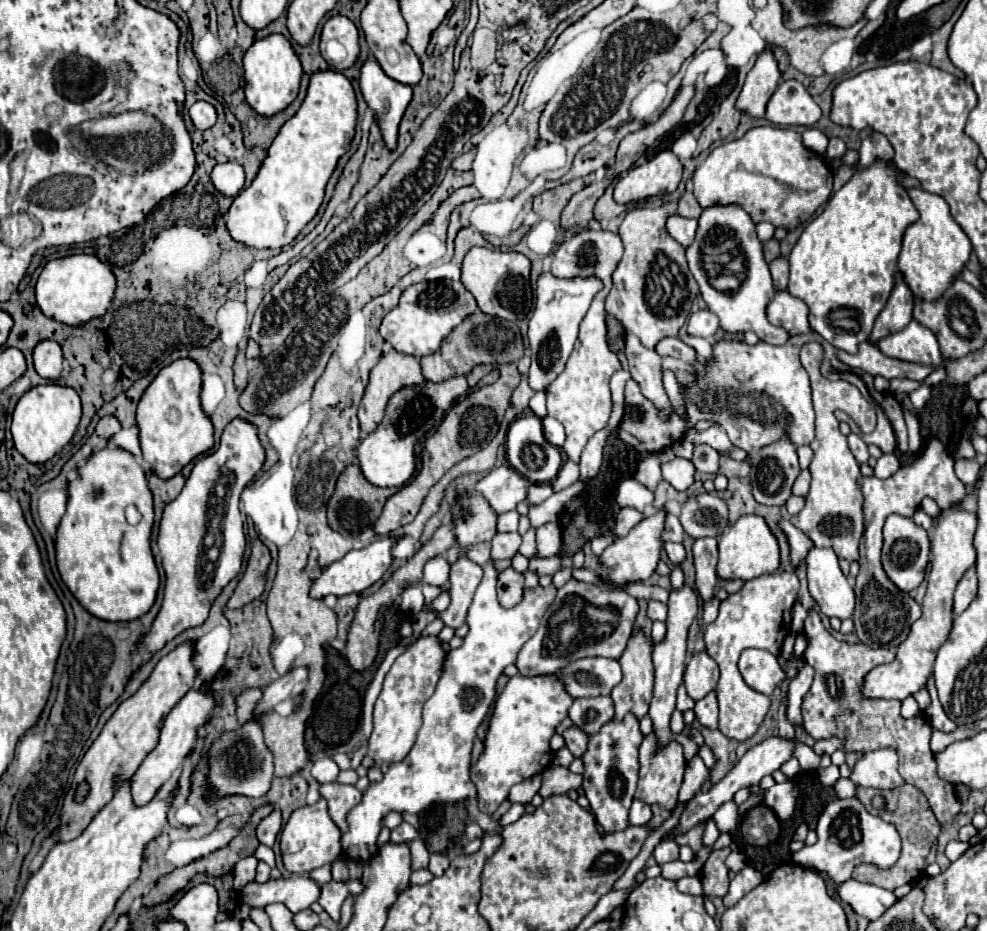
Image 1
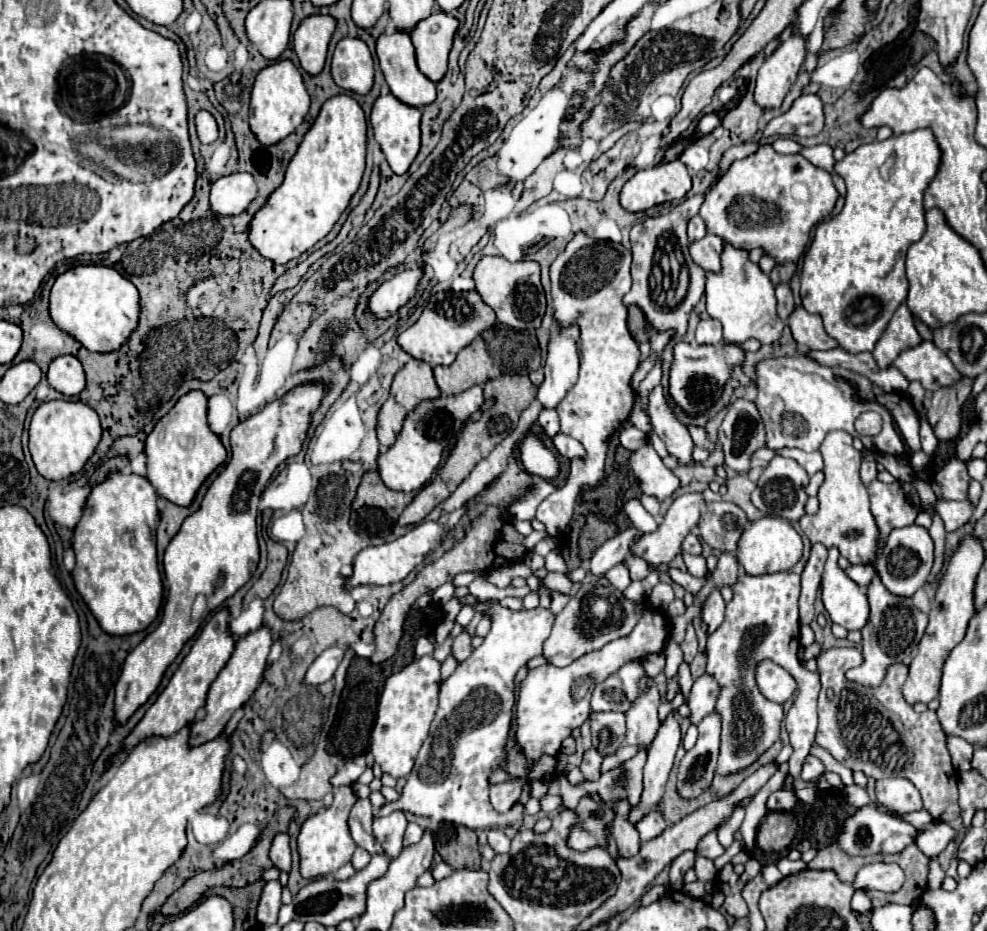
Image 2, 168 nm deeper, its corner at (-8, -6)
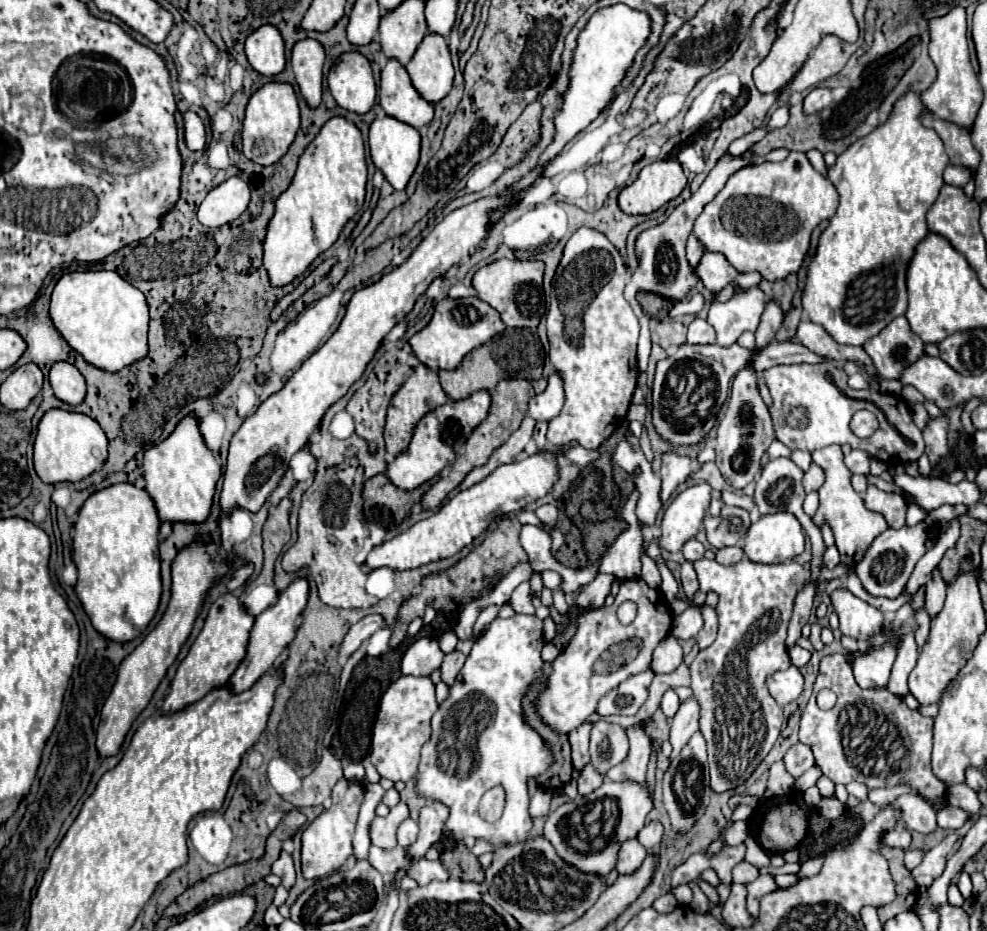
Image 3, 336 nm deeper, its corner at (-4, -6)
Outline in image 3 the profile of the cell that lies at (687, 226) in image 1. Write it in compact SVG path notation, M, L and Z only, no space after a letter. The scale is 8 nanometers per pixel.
M713 252L703 254L697 274L703 280L705 288L711 290L713 294L721 292L729 284L735 288L735 292L743 292L761 282L761 274L757 274L757 272L751 272L751 276L741 274L733 266L729 266L729 262L725 262L725 258L721 258L721 254L713 254Z

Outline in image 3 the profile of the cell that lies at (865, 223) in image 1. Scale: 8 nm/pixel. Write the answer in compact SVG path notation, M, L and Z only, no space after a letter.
M907 90L895 102L887 122L853 142L841 156L837 156L837 164L827 172L839 192L839 208L819 238L817 254L807 274L803 308L809 318L823 326L837 344L863 346L893 318L903 316L907 310L907 268L917 244L929 234L925 216L945 184L943 170L949 164L949 156L937 132L921 124L925 110L927 106L923 104L921 94Z

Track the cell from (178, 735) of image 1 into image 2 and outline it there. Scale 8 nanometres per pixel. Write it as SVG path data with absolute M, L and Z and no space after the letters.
M265 626L247 634L245 638L241 638L235 644L235 650L233 650L229 662L219 672L219 676L215 678L215 682L211 684L211 688L207 692L207 702L203 706L205 716L189 722L189 746L201 746L205 742L211 742L225 730L225 724L229 722L233 712L239 710L249 700L249 696L253 694L257 684L261 682L263 672L267 668L267 656L269 656L271 646L273 646L273 636L271 636L271 630Z

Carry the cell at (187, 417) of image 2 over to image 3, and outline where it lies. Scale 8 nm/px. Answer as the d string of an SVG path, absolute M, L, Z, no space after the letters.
M193 416L183 418L167 440L145 452L143 460L143 478L147 484L145 490L151 496L161 522L203 524L211 514L219 476L221 466L213 456L213 452L205 446L203 436L199 432L199 424Z

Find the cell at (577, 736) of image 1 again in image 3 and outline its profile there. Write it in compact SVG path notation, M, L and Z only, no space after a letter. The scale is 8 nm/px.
M587 764L579 776L579 794L589 794L597 790L601 784L603 784L603 776L597 774L591 764Z

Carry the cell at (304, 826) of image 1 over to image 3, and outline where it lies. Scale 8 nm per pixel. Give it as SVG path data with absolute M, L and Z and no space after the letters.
M341 778L333 788L333 806L317 816L305 830L303 830L303 852L301 852L301 864L303 864L303 876L311 880L325 878L333 872L337 872L345 860L353 854L353 832L357 824L359 806L363 802L363 786L351 780Z

